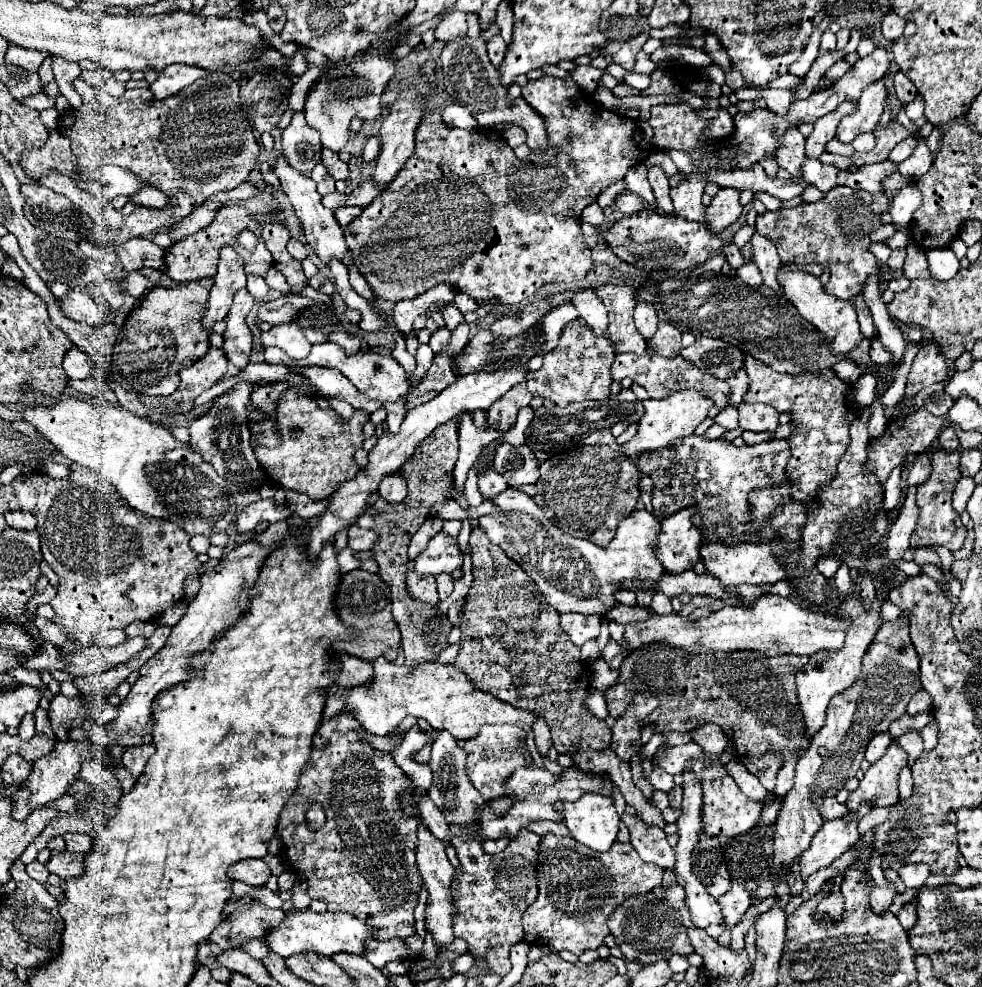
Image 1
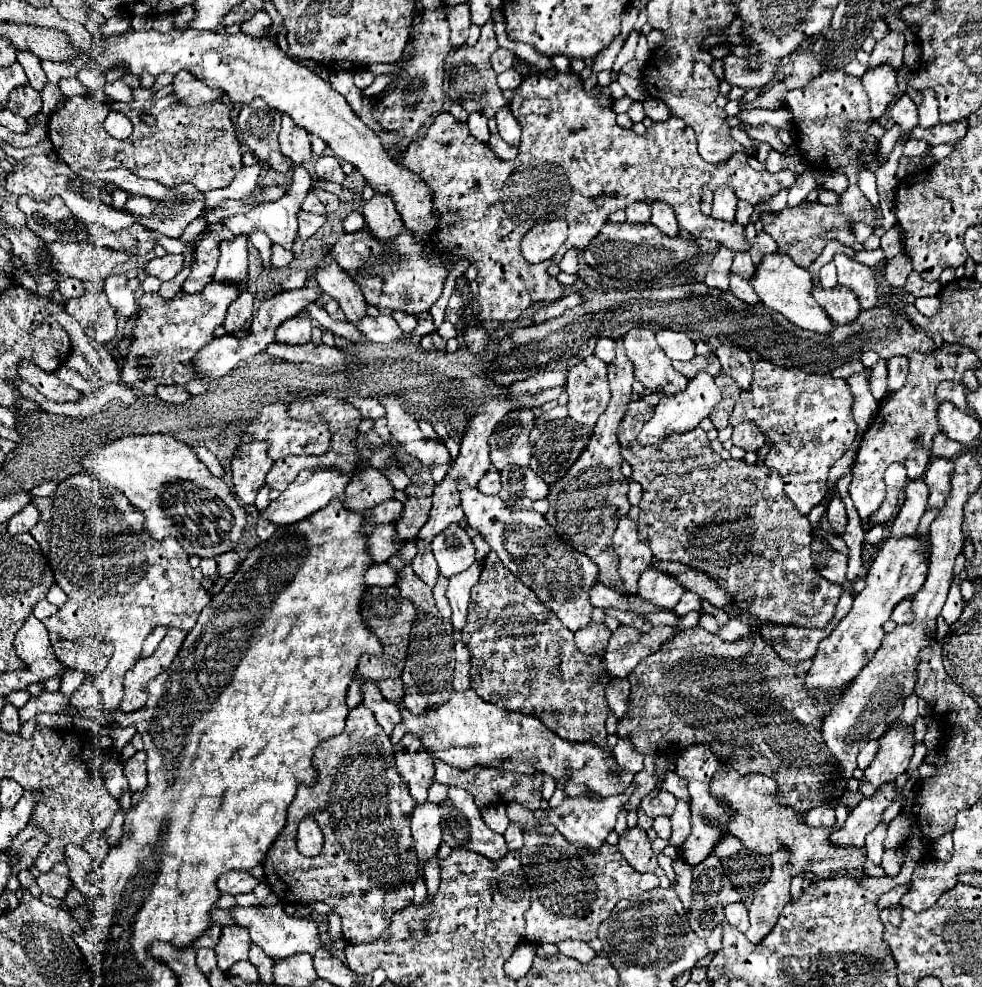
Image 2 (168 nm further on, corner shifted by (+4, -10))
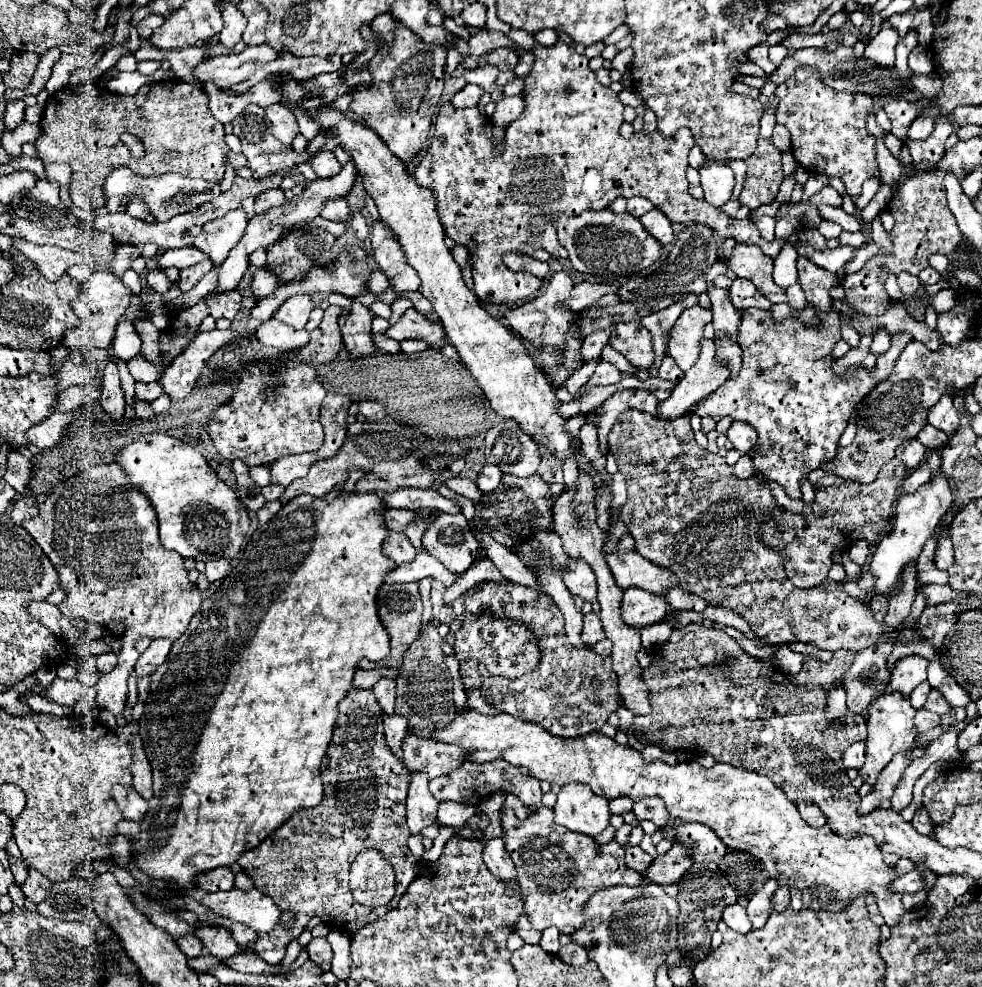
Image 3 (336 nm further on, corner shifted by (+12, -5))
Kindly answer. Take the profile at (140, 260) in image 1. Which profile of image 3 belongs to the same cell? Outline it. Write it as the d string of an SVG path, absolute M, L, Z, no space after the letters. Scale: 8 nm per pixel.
M180 247L180 249L168 249L162 255L158 255L158 267L160 269L168 269L168 267L190 267L202 259L206 259L208 255L204 255L202 251L198 251L196 247Z

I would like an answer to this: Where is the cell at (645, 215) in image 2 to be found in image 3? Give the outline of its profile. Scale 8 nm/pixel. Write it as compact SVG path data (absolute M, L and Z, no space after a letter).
M630 197L628 199L628 213L634 217L642 217L646 211L650 211L654 205L644 197Z

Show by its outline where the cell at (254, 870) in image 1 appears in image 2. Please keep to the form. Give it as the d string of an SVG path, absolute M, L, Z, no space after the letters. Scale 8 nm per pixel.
M224 872L224 874L216 880L218 890L220 890L220 892L228 892L228 894L232 894L232 896L252 892L258 884L260 884L260 880L256 880L256 878L254 878L252 874L248 874L248 872Z

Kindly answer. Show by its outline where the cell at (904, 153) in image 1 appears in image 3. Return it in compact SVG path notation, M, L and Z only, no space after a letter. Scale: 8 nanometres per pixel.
M924 115L924 117L918 117L912 127L908 129L908 139L926 139L934 129L934 119L930 115Z

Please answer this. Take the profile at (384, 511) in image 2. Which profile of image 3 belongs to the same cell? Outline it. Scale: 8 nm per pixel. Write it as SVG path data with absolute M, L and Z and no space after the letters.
M384 509L384 523L392 531L404 531L404 525L414 519L414 511L406 509Z

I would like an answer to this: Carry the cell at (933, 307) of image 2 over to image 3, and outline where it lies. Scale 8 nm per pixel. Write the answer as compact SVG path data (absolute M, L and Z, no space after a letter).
M942 289L934 297L930 297L930 305L934 307L936 313L950 311L956 305L956 293L952 289Z

